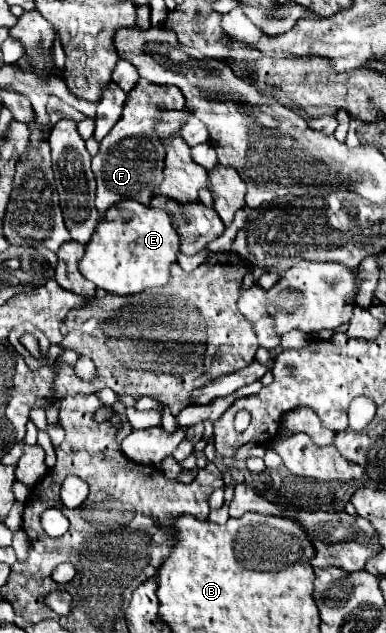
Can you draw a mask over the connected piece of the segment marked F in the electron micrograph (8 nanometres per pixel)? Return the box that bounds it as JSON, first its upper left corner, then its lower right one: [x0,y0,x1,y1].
[91,78,184,219]

